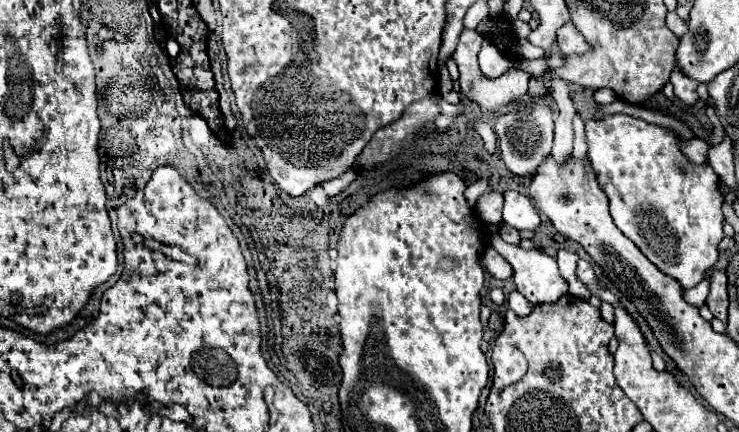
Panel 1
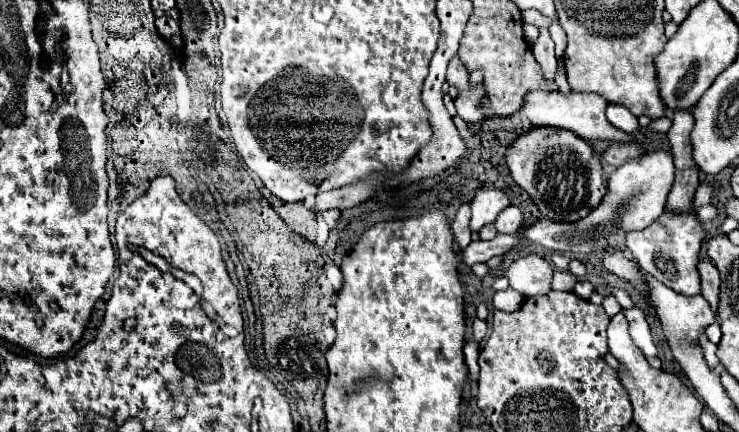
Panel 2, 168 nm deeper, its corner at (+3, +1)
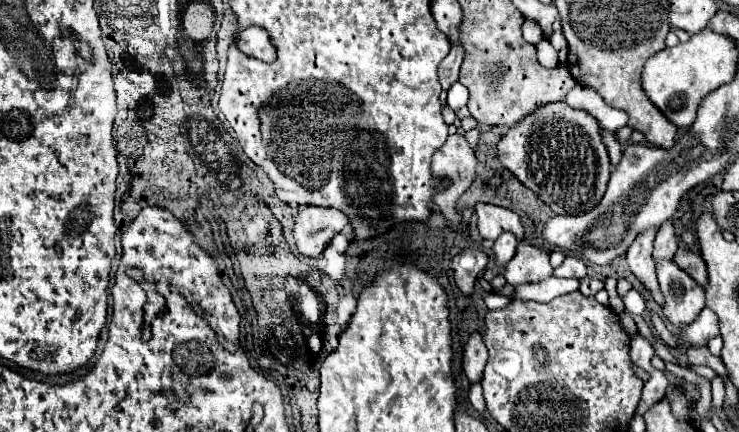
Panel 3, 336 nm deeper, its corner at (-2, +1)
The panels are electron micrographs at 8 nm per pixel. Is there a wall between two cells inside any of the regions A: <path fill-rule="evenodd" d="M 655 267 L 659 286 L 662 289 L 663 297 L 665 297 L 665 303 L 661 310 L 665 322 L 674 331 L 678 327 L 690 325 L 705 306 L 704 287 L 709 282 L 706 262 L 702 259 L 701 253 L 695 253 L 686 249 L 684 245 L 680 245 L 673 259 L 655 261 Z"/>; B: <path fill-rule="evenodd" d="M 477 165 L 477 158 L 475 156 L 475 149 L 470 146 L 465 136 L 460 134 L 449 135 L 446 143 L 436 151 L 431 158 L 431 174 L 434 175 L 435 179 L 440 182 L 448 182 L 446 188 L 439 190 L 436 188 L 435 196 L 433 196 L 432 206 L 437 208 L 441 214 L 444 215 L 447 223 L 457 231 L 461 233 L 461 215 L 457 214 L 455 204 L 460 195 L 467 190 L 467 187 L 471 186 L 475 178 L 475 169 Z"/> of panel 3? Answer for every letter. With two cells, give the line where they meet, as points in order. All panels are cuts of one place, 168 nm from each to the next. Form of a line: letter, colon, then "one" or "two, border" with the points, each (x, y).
A: two, border (672, 259), (688, 273), (703, 287)
B: one

